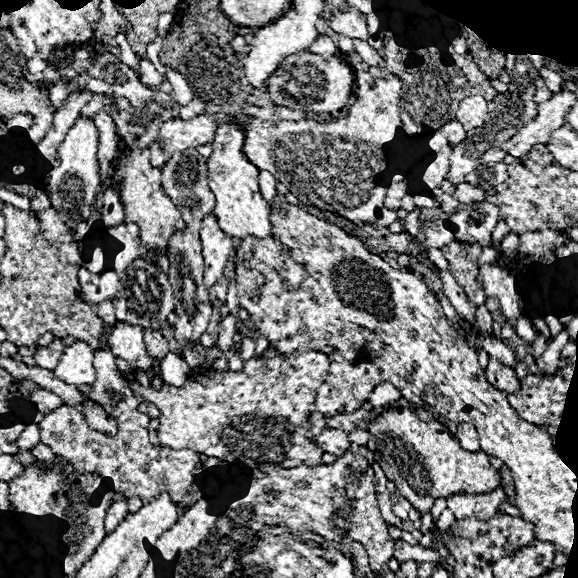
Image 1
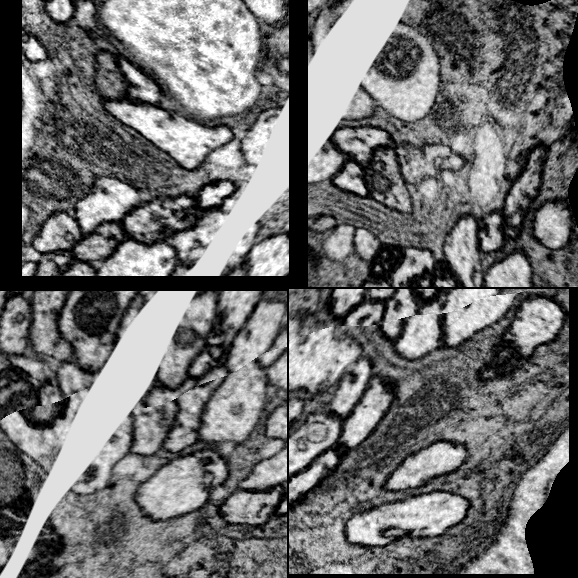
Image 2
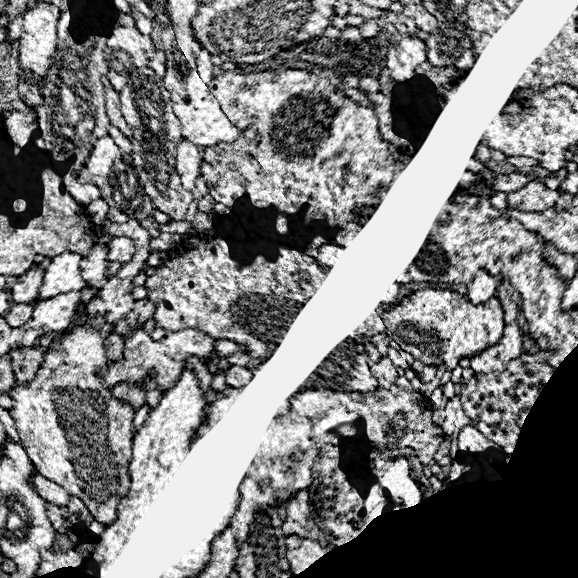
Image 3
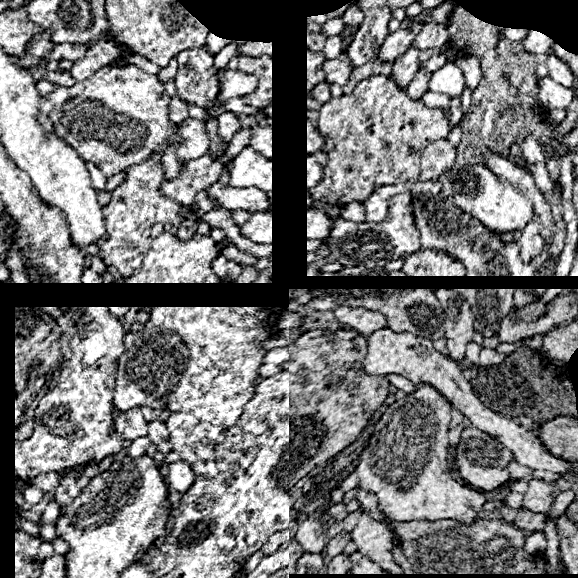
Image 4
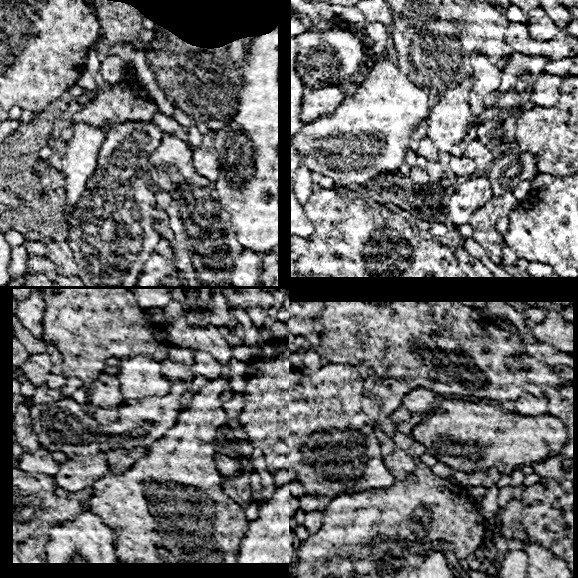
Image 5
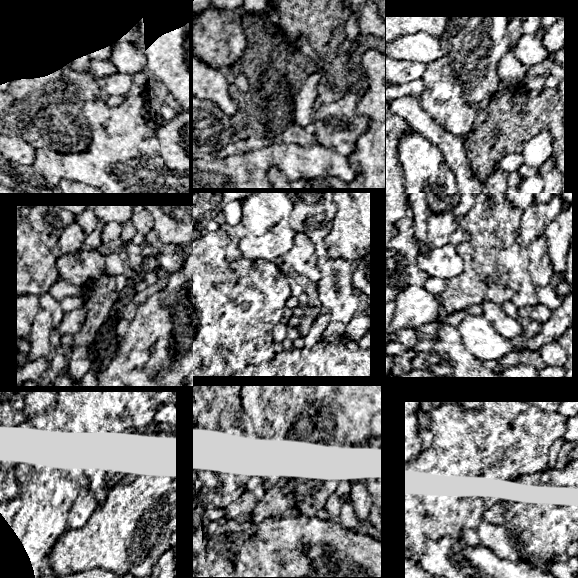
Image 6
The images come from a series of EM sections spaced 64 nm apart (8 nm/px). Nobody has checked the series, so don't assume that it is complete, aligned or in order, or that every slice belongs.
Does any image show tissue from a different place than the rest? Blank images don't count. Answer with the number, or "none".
2

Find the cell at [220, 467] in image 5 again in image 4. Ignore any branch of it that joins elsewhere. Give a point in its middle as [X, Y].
[198, 173]

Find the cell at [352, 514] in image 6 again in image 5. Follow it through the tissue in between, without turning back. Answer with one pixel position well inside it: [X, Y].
[314, 521]

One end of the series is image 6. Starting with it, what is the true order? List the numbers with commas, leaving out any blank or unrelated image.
6, 1, 4, 3, 5

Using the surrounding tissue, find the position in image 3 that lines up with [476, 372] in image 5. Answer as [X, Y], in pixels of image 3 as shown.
[434, 252]

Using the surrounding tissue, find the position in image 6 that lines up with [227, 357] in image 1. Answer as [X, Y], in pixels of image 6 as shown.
[306, 328]

